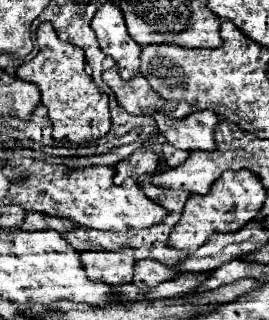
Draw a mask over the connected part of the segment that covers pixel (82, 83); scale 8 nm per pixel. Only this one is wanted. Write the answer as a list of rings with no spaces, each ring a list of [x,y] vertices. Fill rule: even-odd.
[[[50,22],[40,24],[36,40],[40,52],[32,60],[18,66],[16,76],[26,82],[34,82],[40,88],[42,104],[48,108],[48,118],[54,126],[54,140],[84,144],[104,138],[112,126],[108,112],[108,96],[96,86],[96,82],[90,76],[86,76],[84,50],[70,42],[60,42]]]

